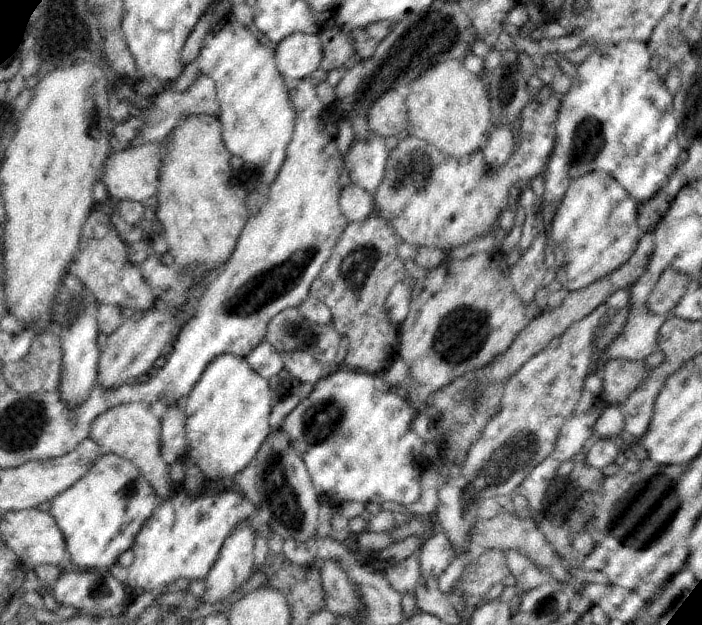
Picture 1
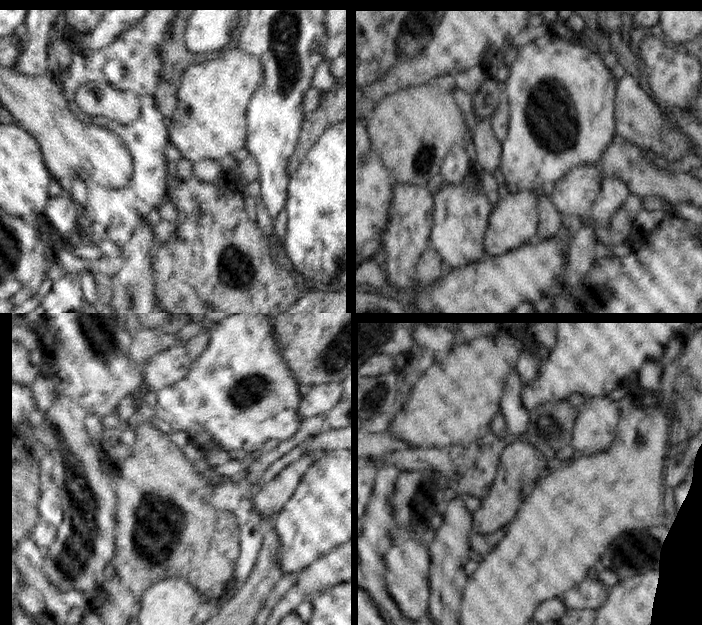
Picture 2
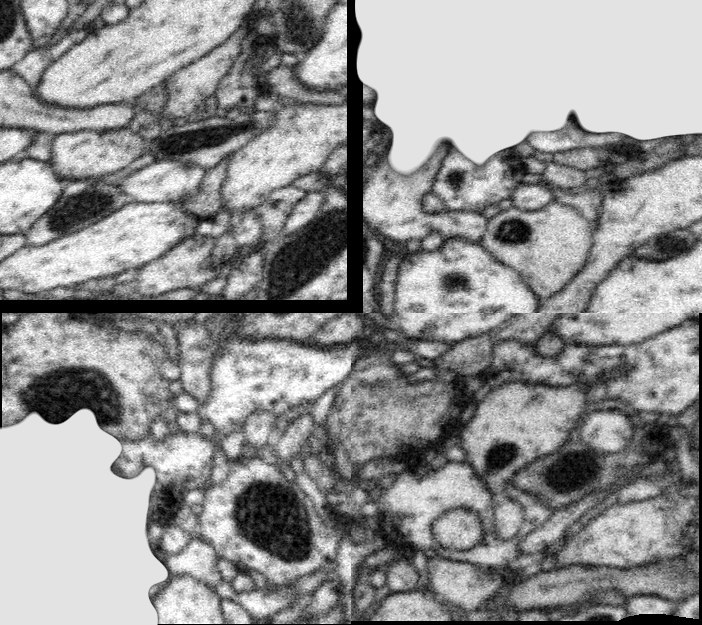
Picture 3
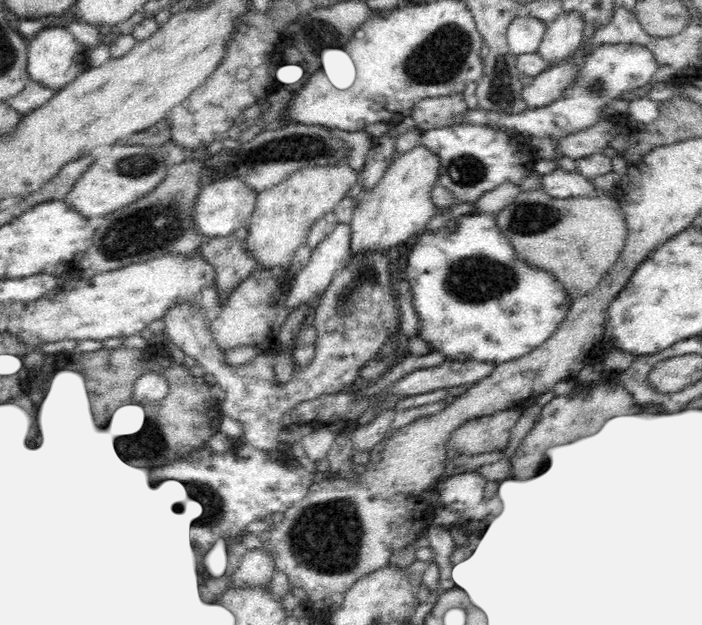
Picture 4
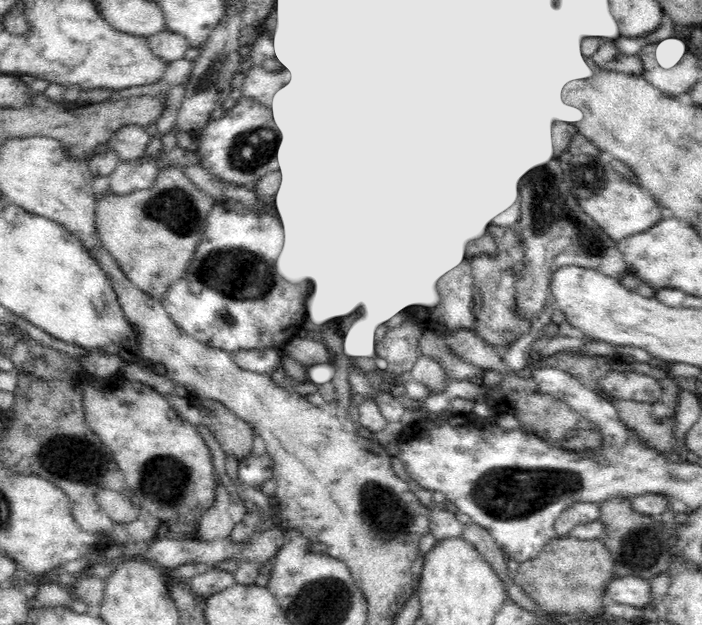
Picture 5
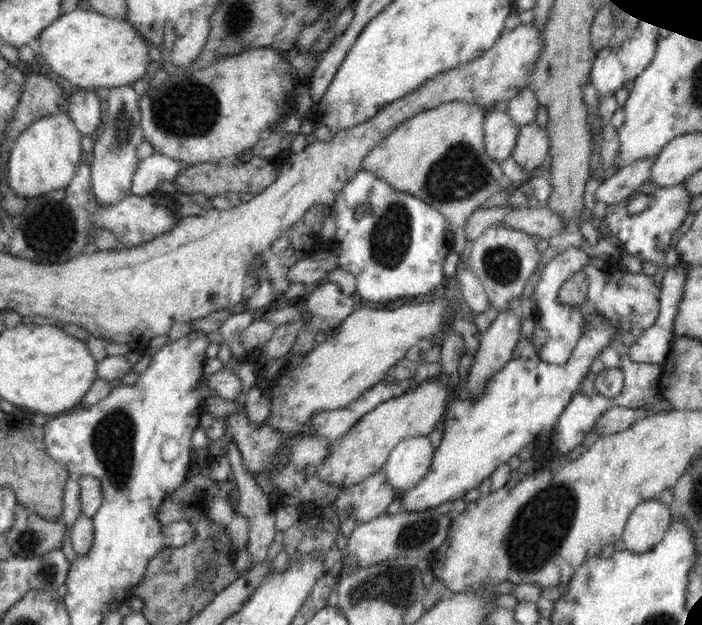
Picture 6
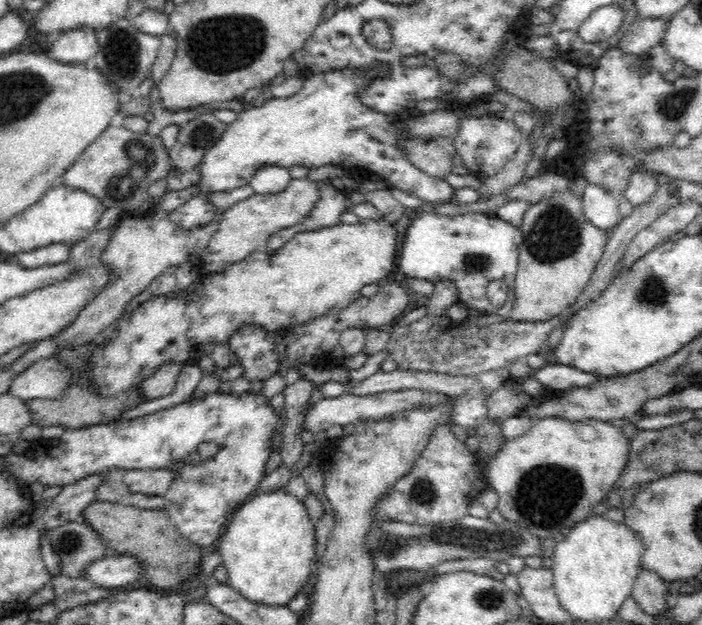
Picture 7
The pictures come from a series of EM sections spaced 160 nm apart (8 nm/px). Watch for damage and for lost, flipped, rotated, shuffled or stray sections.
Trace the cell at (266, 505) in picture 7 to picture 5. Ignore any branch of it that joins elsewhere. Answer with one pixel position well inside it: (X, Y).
(459, 593)

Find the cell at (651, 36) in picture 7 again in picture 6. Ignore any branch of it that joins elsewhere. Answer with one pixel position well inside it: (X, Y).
(622, 184)

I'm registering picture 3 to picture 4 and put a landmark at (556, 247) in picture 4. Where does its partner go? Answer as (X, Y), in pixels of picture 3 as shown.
(521, 257)

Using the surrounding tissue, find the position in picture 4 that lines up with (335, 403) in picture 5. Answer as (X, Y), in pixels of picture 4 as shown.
(381, 419)

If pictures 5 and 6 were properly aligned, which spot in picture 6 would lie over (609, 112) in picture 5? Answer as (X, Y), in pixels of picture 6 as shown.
(460, 618)

